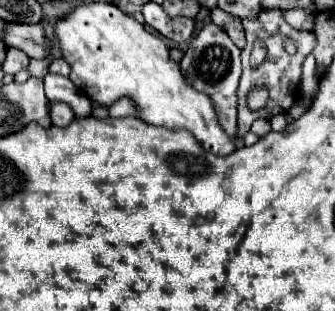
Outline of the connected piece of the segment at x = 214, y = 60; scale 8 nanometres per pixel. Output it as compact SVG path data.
M207 24L199 30L199 34L193 36L189 50L185 52L185 58L181 60L181 70L187 78L187 82L211 96L219 122L223 124L223 128L227 130L227 134L237 136L237 86L239 86L239 78L241 78L241 58L239 58L241 50L231 42L231 38L217 28L215 24Z

